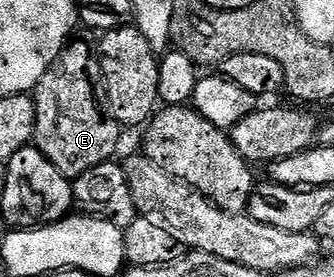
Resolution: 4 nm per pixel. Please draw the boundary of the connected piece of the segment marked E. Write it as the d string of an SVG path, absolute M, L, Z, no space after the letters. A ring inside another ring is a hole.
M72 40L53 62L49 72L35 84L34 148L40 149L68 179L80 177L85 171L103 165L116 155L121 126L101 100L101 89L95 86L103 81L103 67L96 50L83 41Z

